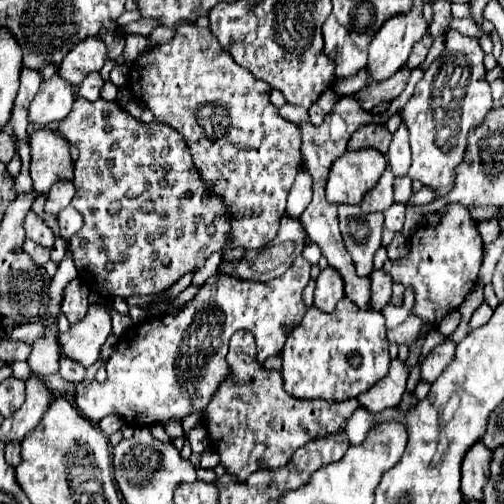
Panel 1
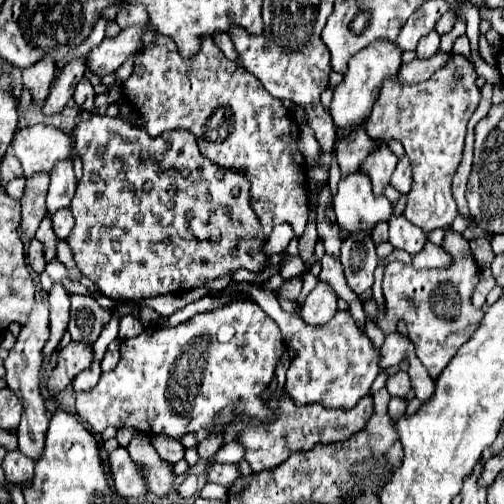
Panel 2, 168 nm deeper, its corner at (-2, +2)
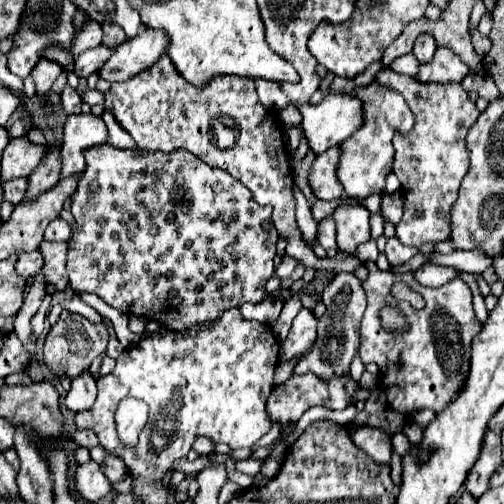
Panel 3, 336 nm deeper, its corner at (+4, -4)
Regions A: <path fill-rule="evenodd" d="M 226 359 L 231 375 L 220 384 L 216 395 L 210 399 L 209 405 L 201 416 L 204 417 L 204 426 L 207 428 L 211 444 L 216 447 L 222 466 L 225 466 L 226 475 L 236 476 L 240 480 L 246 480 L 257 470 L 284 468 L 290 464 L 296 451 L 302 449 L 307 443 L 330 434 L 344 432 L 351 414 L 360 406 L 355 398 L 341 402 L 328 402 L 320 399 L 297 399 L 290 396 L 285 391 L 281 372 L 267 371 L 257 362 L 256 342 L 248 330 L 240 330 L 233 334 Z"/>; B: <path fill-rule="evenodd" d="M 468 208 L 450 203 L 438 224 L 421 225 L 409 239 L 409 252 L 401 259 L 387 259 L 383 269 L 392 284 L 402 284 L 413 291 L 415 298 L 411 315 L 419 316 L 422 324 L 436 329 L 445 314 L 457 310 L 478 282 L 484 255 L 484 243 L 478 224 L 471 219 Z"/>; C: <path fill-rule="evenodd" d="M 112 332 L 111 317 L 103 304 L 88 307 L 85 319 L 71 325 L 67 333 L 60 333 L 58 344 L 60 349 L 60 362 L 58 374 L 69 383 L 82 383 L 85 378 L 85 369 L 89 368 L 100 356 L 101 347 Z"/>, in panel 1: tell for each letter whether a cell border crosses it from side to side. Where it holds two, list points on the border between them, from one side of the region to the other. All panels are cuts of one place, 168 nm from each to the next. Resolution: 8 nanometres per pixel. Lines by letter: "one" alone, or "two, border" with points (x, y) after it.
A: one
B: one
C: two, border (61, 356), (65, 355), (81, 363), (86, 368)

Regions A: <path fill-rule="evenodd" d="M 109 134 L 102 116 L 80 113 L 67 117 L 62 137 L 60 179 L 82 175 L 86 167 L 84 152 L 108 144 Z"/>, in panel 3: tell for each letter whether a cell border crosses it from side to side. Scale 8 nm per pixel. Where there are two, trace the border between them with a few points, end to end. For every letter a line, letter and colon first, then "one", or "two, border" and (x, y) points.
A: one

